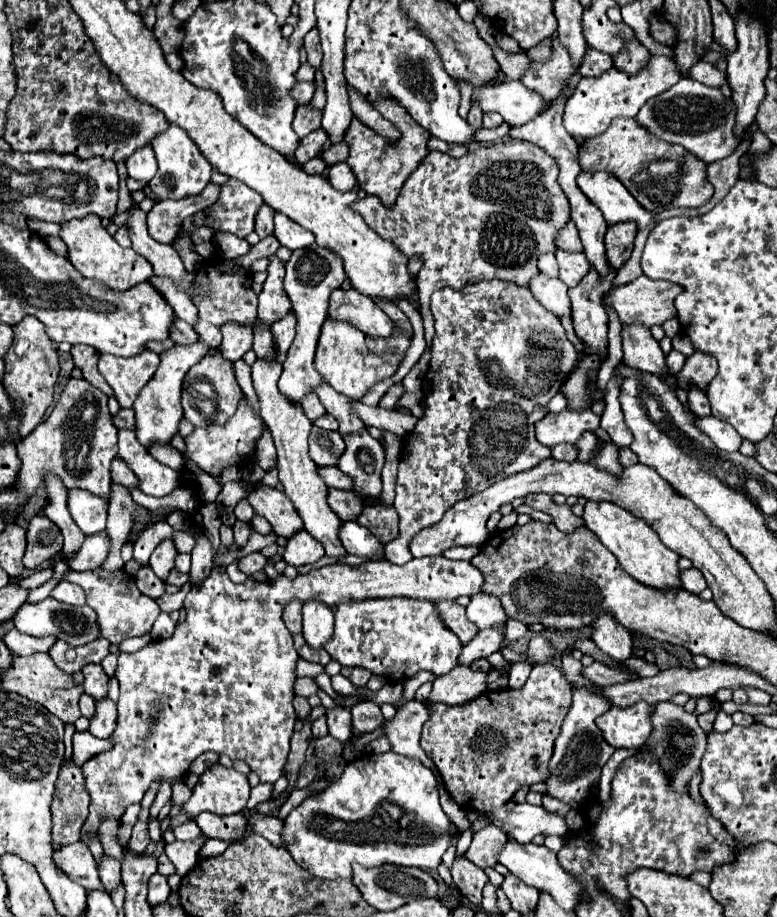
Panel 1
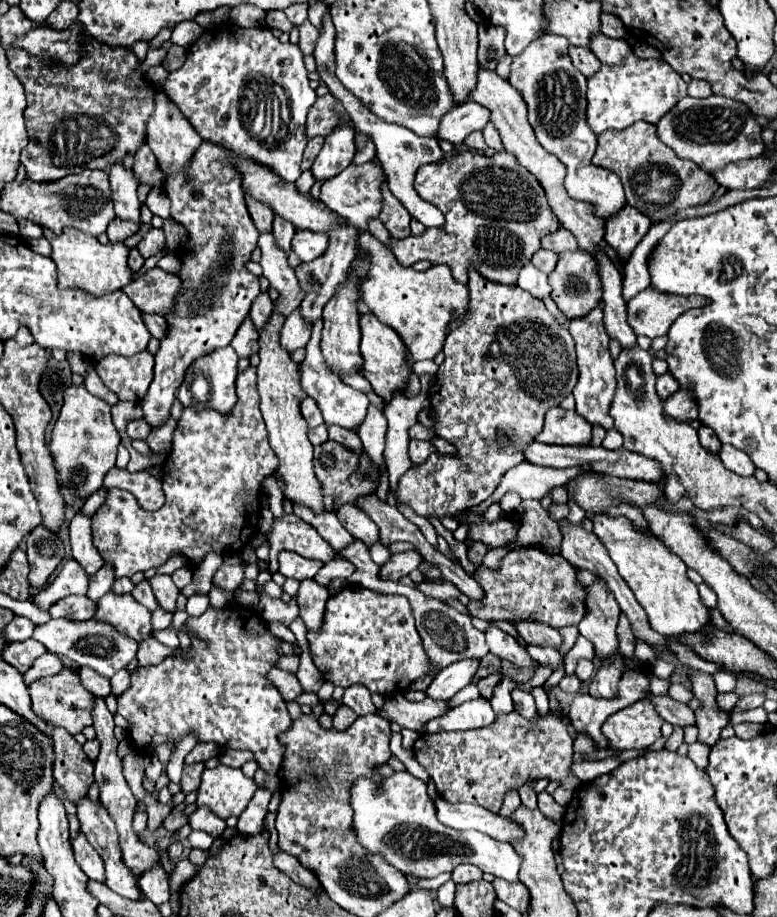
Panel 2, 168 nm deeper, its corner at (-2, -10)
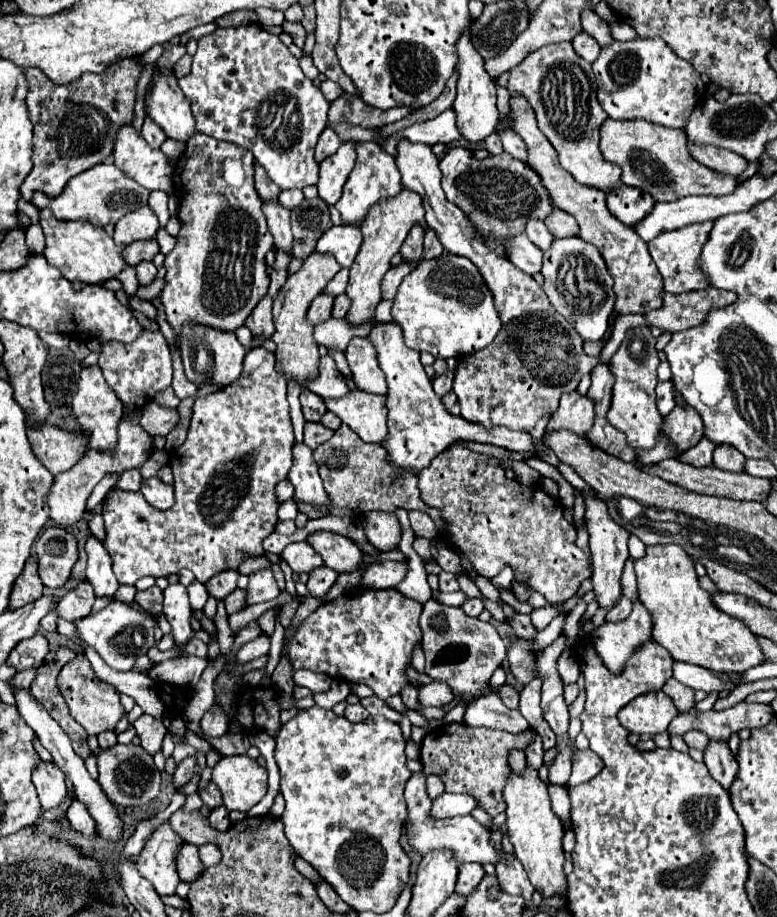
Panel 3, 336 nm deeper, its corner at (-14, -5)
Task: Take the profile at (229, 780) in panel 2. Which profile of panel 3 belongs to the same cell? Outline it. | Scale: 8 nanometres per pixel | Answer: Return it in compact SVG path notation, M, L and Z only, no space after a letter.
M248 755L222 757L214 767L212 781L222 791L228 811L250 811L268 791L268 771Z

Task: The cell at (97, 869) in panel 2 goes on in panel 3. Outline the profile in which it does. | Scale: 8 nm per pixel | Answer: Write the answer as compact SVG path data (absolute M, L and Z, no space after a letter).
M74 799L72 805L66 811L66 817L72 823L72 827L76 831L80 831L84 837L94 837L96 825L94 825L94 819L90 817L90 813L88 813L88 809L86 809L84 803L80 803L80 801Z

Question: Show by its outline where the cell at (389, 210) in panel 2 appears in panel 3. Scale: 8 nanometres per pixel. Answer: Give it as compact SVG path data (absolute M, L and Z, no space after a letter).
M420 225L412 227L406 241L402 243L402 249L400 249L400 255L402 255L402 261L408 261L408 263L420 263L424 259L422 255L422 239L424 239L424 231Z

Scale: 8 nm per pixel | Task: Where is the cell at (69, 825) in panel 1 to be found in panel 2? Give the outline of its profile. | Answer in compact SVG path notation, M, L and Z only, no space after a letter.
M54 728L54 752L56 752L56 762L54 762L54 778L58 786L62 788L64 796L76 804L82 798L86 798L88 788L94 784L92 776L92 762L84 754L82 746L74 740L68 730Z

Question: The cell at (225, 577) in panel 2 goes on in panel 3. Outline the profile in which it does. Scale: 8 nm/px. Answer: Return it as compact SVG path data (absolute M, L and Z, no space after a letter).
M224 571L210 577L204 585L210 597L214 597L216 601L222 601L226 595L230 595L236 589L236 581L238 581L238 571Z

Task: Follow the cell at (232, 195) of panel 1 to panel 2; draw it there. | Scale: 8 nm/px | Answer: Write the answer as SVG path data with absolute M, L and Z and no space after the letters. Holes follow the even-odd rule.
M204 142L198 154L194 154L194 166L190 166L190 178L194 178L194 182L188 184L184 174L166 178L164 190L172 200L172 218L188 230L188 242L178 248L178 258L182 260L178 276L184 286L178 294L176 310L166 316L170 330L154 356L154 380L142 400L144 420L152 428L160 428L170 418L176 390L184 382L190 364L216 348L228 346L240 324L248 318L252 302L262 292L258 278L244 266L256 248L260 232L254 228L246 210L238 176L232 158L228 158L220 146ZM194 190L200 192L202 198L194 198Z

